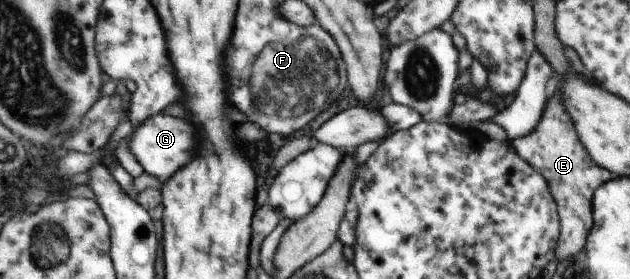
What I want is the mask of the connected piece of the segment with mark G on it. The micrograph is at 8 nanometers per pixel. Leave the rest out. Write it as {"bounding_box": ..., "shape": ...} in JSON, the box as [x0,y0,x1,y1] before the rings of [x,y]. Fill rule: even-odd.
{"bounding_box":[125,113,198,182],"shape":[[[159,113],[150,116],[148,120],[144,120],[140,126],[133,129],[132,134],[127,137],[128,144],[125,145],[127,150],[136,156],[136,160],[145,172],[155,176],[161,182],[168,181],[168,178],[178,168],[182,168],[184,164],[188,164],[194,158],[198,130],[194,124],[190,126],[190,122],[186,118],[173,118]],[[190,130],[192,130],[192,136],[190,136]]]}

